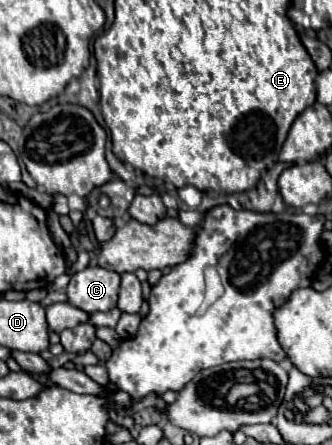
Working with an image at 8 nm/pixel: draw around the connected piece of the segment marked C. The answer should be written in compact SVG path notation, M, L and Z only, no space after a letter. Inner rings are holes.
M87 267L71 275L67 285L69 303L85 313L109 311L117 307L121 277L103 267Z

